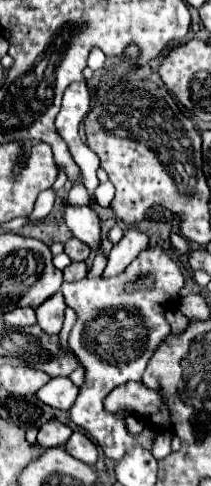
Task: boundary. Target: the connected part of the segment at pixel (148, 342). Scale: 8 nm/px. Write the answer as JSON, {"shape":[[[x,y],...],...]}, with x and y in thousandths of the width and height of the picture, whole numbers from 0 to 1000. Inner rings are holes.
{"shape":[[[763,506],[687,510],[564,568],[536,572],[403,572],[346,584],[299,584],[289,605],[327,634],[355,638],[365,663],[327,687],[327,720],[365,733],[403,757],[403,786],[374,798],[374,815],[336,835],[336,864],[412,885],[412,893],[479,918],[507,942],[573,947],[602,926],[668,918],[687,926],[725,922],[725,905],[754,893],[735,881],[687,877],[659,893],[602,885],[602,848],[507,848],[488,835],[498,815],[526,798],[583,790],[592,782],[668,782],[697,745],[725,737],[773,695],[801,687],[801,663],[782,642],[829,626],[829,609],[877,588],[877,568],[820,531]],[[716,564],[725,593],[602,601],[583,588],[640,584],[659,568]]]}

